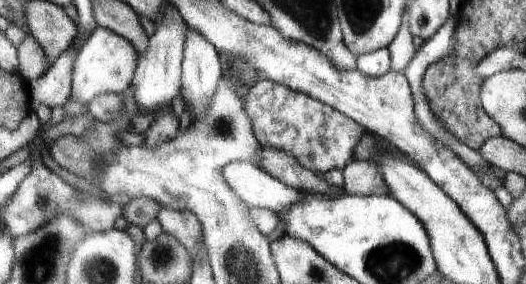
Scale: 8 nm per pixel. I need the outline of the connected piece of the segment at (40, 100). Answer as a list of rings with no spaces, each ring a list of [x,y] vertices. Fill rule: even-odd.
[[[73,41],[67,50],[60,54],[45,76],[30,82],[34,108],[47,105],[52,109],[63,107],[71,94],[73,65],[83,41]]]

